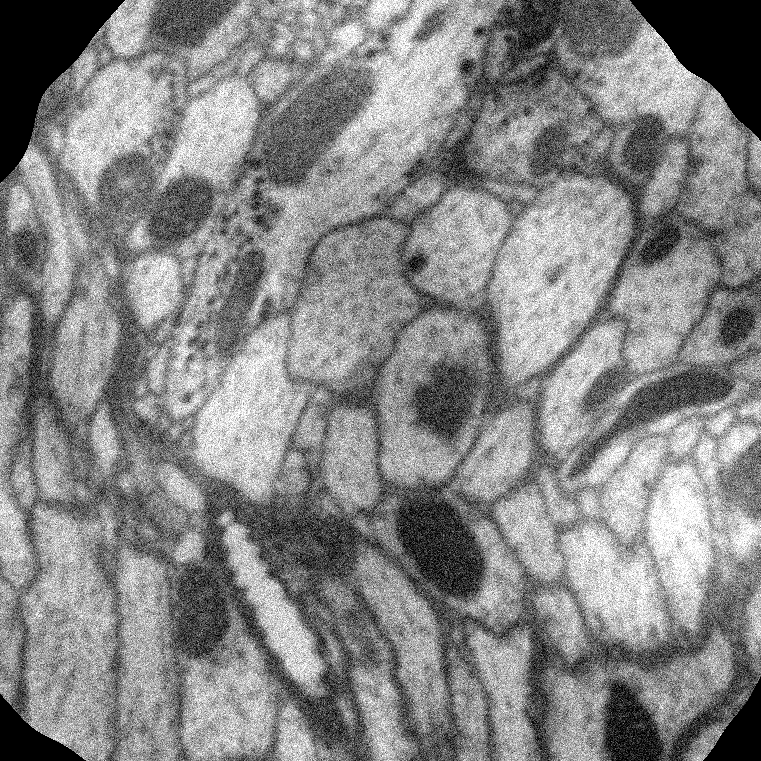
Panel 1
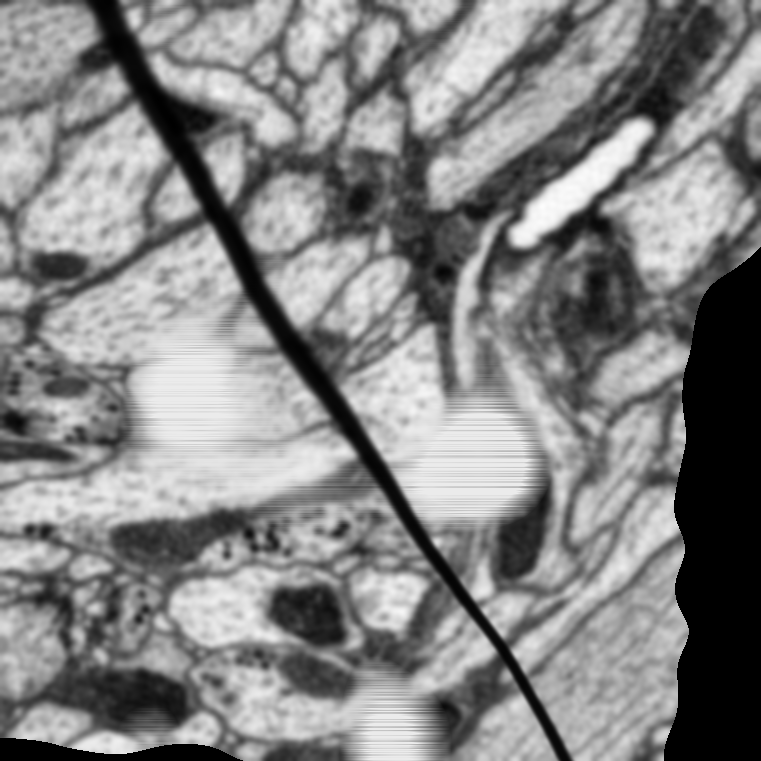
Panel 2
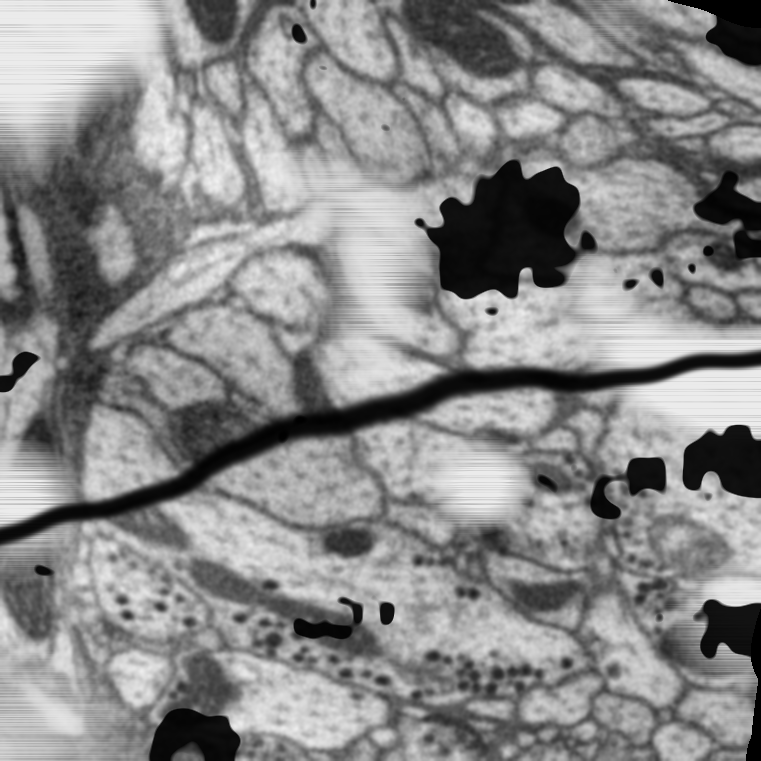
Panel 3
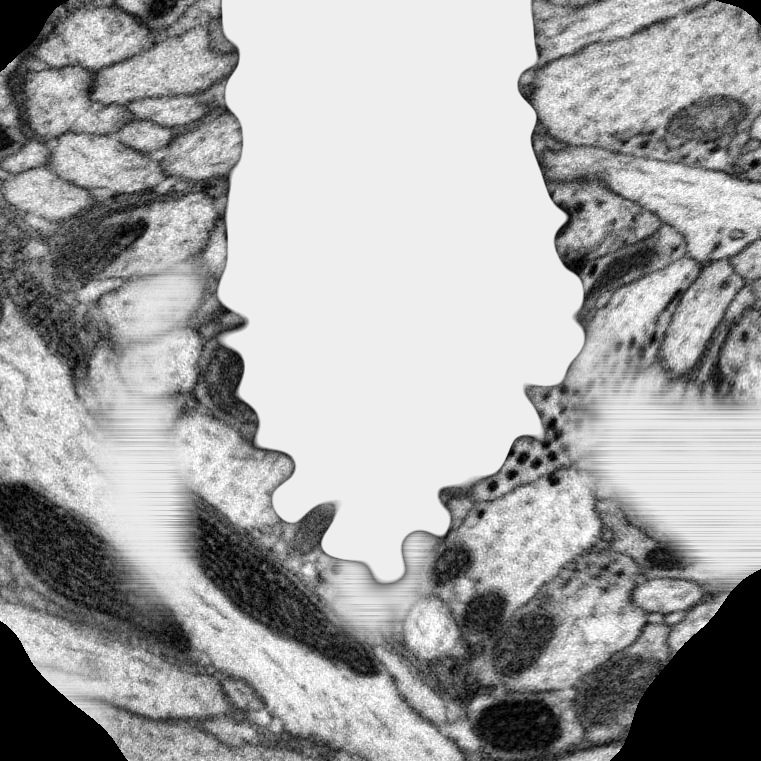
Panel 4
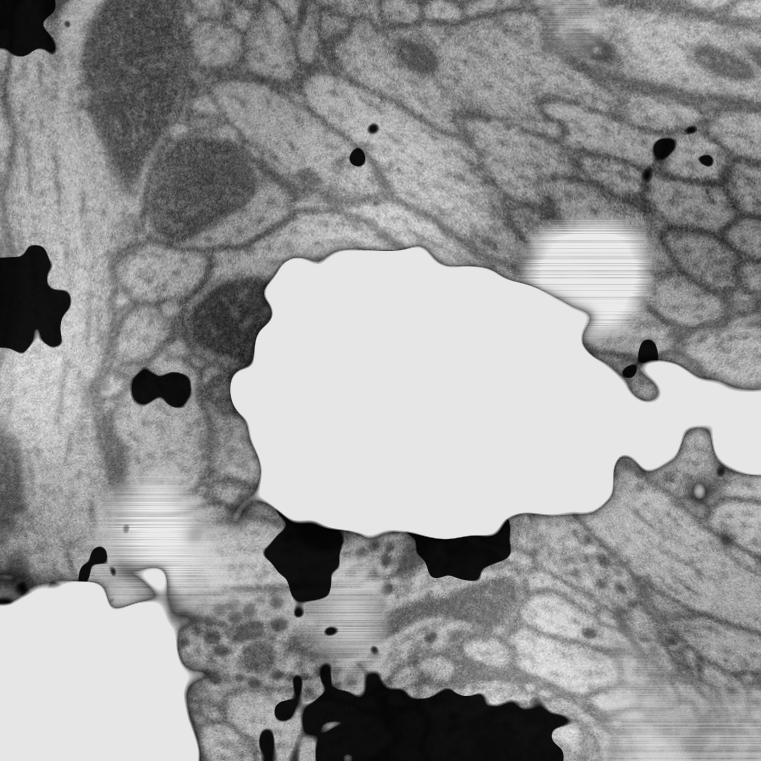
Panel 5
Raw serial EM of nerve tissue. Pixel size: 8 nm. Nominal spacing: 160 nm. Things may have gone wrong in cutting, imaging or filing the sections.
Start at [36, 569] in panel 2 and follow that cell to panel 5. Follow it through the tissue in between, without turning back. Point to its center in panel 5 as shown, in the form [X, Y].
[572, 669]

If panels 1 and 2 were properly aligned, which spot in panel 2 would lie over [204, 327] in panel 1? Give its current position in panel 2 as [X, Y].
[360, 508]

